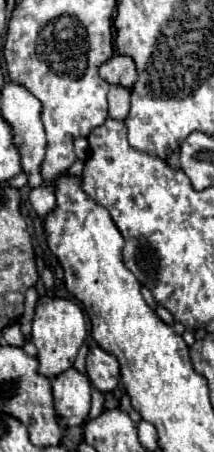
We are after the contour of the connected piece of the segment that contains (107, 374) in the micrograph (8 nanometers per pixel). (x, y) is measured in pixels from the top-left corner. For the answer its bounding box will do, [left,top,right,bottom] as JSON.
[86,346,120,392]

